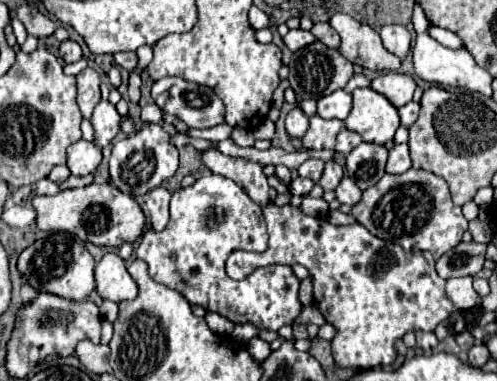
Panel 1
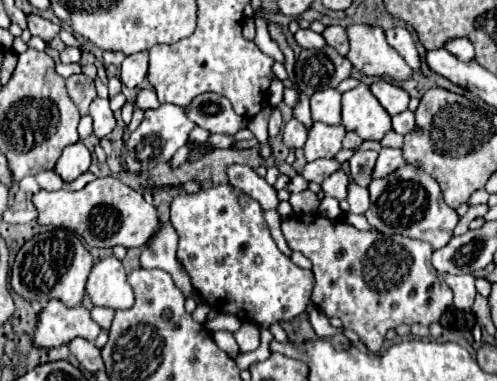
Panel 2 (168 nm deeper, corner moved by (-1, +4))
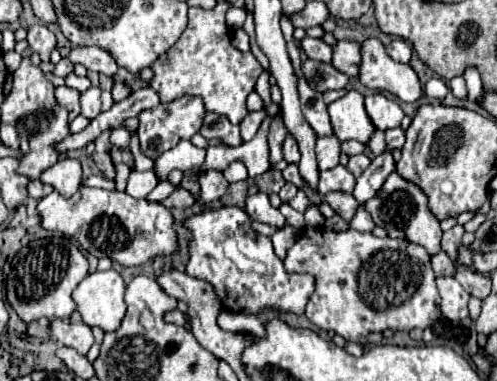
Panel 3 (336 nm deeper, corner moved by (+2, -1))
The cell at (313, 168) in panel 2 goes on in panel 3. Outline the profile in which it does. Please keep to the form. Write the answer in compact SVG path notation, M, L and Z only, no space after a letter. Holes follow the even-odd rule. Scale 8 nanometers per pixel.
M337 165L333 169L327 169L327 171L319 173L317 191L321 195L325 195L329 191L347 191L347 193L351 193L353 185L355 185L355 177L347 171L347 167Z

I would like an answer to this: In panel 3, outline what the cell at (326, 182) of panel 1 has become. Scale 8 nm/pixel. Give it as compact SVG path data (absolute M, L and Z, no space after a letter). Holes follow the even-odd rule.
M327 193L323 195L323 201L331 205L345 221L351 221L351 217L355 215L355 209L359 207L357 199L351 193Z

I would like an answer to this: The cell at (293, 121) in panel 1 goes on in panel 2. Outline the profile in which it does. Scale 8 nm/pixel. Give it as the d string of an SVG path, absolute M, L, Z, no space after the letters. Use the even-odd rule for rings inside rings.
M292 118L292 120L284 126L282 136L284 136L284 144L286 144L288 148L304 148L308 130L304 128L304 124L300 124L298 120Z

